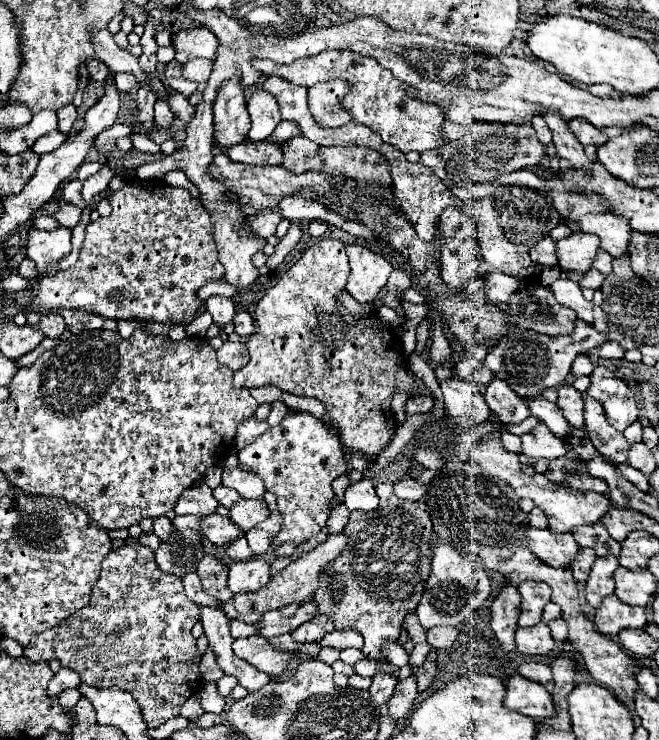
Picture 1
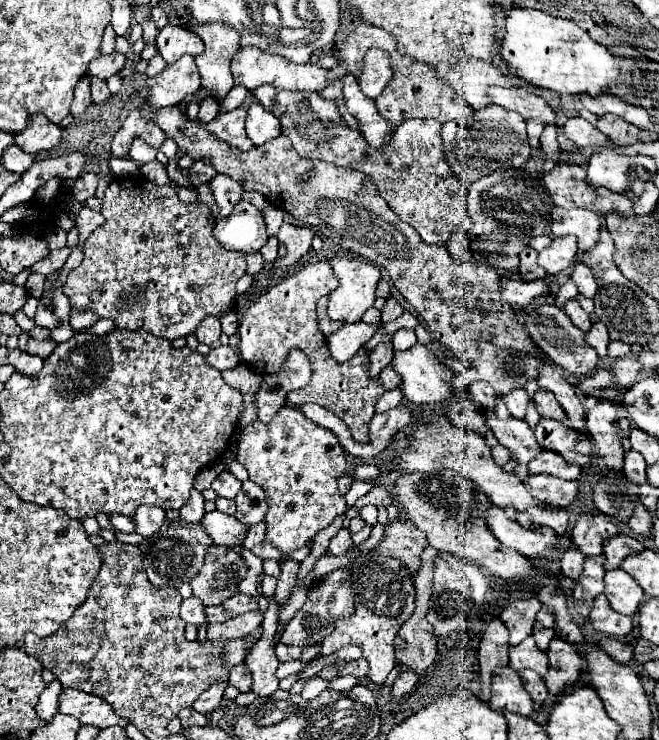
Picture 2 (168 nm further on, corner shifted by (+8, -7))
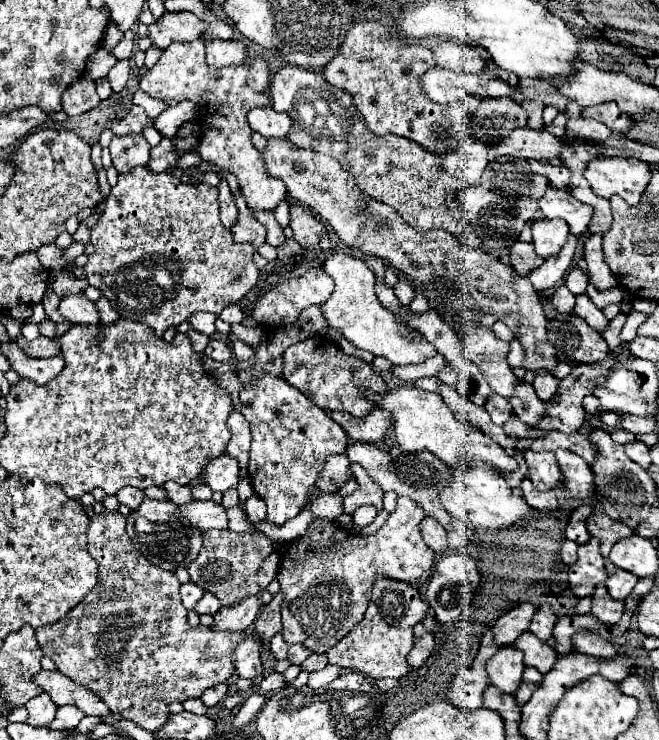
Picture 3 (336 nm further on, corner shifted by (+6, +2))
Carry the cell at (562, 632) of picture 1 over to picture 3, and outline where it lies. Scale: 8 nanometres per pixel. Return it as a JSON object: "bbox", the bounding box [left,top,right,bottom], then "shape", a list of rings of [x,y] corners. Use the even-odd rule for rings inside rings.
{"bbox":[530,604,556,642],"shape":[[[542,604],[538,606],[534,618],[532,618],[532,624],[530,624],[530,632],[536,634],[542,642],[546,642],[550,636],[552,636],[552,630],[554,630],[554,624],[556,624],[556,614],[552,612],[550,604]]]}

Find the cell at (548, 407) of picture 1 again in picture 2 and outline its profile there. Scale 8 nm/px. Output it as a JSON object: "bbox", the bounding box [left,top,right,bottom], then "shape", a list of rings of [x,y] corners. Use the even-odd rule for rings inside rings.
{"bbox":[502,389,532,419],"shape":[[[524,389],[512,391],[510,395],[502,395],[502,399],[504,399],[508,411],[510,411],[514,417],[518,417],[518,419],[524,419],[526,409],[528,409],[530,403],[532,403],[532,399],[528,397],[528,393],[526,393]]]}

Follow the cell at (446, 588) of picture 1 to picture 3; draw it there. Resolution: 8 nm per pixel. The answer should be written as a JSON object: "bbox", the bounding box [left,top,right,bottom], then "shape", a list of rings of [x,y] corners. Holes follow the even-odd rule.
{"bbox":[426,552,480,622],"shape":[[[458,552],[444,554],[434,564],[434,574],[426,588],[426,602],[430,604],[430,608],[434,610],[440,622],[452,622],[474,600],[478,582],[480,582],[480,572],[476,562],[470,556],[464,556]]]}

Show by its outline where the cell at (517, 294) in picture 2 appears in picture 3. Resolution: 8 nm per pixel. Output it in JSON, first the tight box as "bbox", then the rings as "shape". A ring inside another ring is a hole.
{"bbox":[528,234,580,290],"shape":[[[570,234],[568,236],[568,242],[564,244],[564,250],[558,256],[548,258],[540,268],[536,268],[528,276],[528,280],[532,282],[532,286],[536,290],[546,290],[546,288],[552,288],[558,282],[562,282],[562,278],[566,276],[566,272],[568,272],[568,268],[572,264],[572,258],[574,258],[574,250],[576,250],[578,240],[580,240],[580,236]]]}

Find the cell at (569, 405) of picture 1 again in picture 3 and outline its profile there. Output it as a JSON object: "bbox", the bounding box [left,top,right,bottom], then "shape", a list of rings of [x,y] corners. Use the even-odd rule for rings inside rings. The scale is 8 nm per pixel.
{"bbox":[532,370,558,402],"shape":[[[538,370],[532,386],[534,386],[538,398],[540,398],[542,402],[548,402],[548,400],[552,400],[552,396],[556,394],[558,380],[556,380],[548,370]]]}

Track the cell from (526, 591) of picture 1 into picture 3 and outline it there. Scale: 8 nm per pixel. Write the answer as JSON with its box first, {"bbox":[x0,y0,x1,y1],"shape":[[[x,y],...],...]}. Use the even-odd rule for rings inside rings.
{"bbox":[492,604,536,646],"shape":[[[520,604],[516,608],[512,608],[510,612],[506,612],[504,616],[500,616],[494,626],[492,626],[492,632],[494,632],[494,642],[498,646],[508,646],[508,644],[514,644],[516,638],[528,630],[530,622],[532,622],[532,614],[536,612],[536,608],[532,604]]]}

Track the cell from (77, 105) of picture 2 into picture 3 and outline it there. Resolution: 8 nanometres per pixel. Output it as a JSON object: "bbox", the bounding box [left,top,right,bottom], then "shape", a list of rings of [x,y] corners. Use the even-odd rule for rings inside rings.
{"bbox":[62,74,100,116],"shape":[[[84,74],[80,76],[72,86],[66,88],[62,94],[62,110],[68,116],[78,116],[82,112],[88,112],[100,104],[100,98],[94,88],[94,80]]]}

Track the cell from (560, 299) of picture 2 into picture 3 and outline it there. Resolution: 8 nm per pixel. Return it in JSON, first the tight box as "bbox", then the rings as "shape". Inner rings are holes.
{"bbox":[552,284,574,314],"shape":[[[562,284],[558,286],[558,290],[552,296],[552,306],[556,308],[556,312],[564,312],[564,314],[572,314],[572,306],[574,306],[574,296],[570,294],[570,290]]]}

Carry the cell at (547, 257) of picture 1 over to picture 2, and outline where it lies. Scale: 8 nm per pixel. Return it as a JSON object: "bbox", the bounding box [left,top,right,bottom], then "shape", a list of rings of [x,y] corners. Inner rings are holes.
{"bbox":[520,249,548,281],"shape":[[[524,249],[520,253],[520,275],[524,277],[524,281],[534,281],[534,279],[542,279],[544,275],[548,275],[546,271],[542,271],[542,267],[538,265],[538,253],[534,249]]]}

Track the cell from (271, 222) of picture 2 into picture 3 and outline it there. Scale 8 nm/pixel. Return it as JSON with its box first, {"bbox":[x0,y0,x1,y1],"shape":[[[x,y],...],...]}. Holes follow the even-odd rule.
{"bbox":[140,40,286,212],"shape":[[[194,40],[194,42],[186,42],[186,44],[176,42],[176,44],[168,46],[164,50],[160,62],[140,78],[140,90],[144,90],[152,98],[158,98],[158,100],[166,102],[168,106],[178,104],[182,100],[194,102],[200,108],[200,112],[204,114],[204,116],[200,116],[200,124],[204,124],[204,128],[206,128],[202,138],[200,138],[200,144],[198,144],[198,154],[202,156],[202,160],[208,160],[208,162],[216,164],[218,168],[234,174],[240,182],[246,204],[250,208],[270,210],[270,212],[276,210],[280,200],[286,196],[286,186],[278,178],[272,178],[268,172],[264,172],[264,158],[252,144],[252,130],[250,130],[248,120],[246,120],[246,116],[252,108],[270,106],[270,68],[268,68],[268,62],[262,56],[252,58],[252,62],[244,62],[240,66],[212,70],[206,64],[204,40]]]}

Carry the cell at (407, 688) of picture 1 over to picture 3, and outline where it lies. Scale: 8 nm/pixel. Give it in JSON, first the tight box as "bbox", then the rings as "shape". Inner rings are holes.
{"bbox":[408,622,434,670],"shape":[[[420,622],[420,624],[414,626],[414,638],[416,638],[416,644],[414,644],[412,652],[408,654],[408,664],[416,670],[416,668],[420,668],[420,666],[428,660],[428,656],[432,654],[432,650],[434,650],[434,636],[432,636],[432,634],[424,628],[424,624]]]}

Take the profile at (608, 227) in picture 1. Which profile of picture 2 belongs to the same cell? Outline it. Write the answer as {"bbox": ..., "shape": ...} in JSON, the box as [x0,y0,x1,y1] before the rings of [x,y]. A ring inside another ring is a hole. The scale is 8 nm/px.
{"bbox":[550,207,602,251],"shape":[[[562,207],[552,209],[550,231],[556,237],[576,235],[580,251],[588,251],[600,241],[600,229],[602,229],[600,215],[590,209],[562,209]]]}

